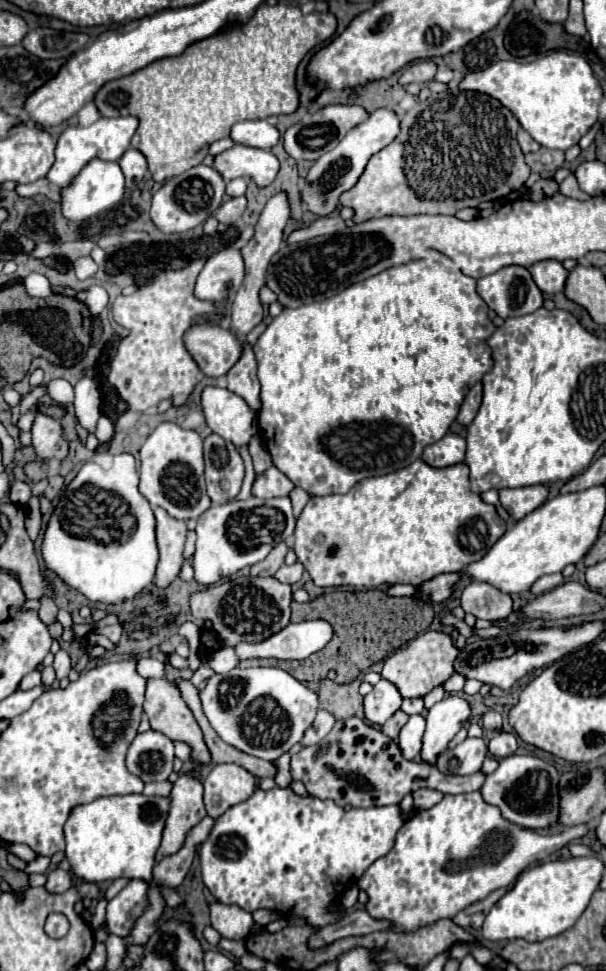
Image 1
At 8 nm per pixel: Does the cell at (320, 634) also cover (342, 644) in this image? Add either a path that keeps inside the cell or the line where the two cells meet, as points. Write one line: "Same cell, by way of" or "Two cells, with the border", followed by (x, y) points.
Two cells, with the border (280, 661), (305, 660), (305, 658), (326, 648), (334, 636), (332, 624), (324, 621), (324, 619), (297, 623), (290, 621)

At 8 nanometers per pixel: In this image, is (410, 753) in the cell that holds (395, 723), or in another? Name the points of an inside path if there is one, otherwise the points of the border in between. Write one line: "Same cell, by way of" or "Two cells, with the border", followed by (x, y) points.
Two cells, with the border (397, 742), (399, 732), (401, 731), (401, 728), (403, 728), (403, 726), (408, 722), (409, 716)

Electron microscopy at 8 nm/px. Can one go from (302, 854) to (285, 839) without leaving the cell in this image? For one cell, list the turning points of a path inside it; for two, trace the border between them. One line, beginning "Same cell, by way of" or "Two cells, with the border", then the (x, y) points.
Same cell, by way of (301, 857)

